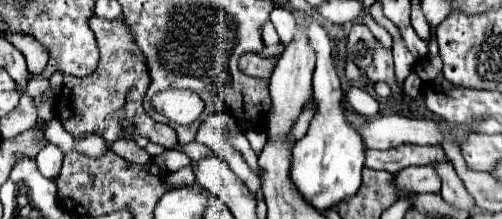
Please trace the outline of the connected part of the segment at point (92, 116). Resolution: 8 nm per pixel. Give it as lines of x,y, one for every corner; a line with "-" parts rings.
92,16
88,20
88,26
96,34
100,62
98,62
98,68
88,78
64,80
64,86
60,90
60,98
56,104
56,106
70,106
62,110
60,114
60,122
64,124
64,128
72,132
74,136
98,134
108,144
112,144
114,140
118,140
120,120
128,118
134,122
136,134
146,136
151,143
162,145
165,148
174,147
174,144
178,142
174,129
166,124
156,124
152,118
148,118
148,114
144,114
142,100
150,86
150,76
148,76
144,56
134,44
126,22
124,20
108,22
108,20

